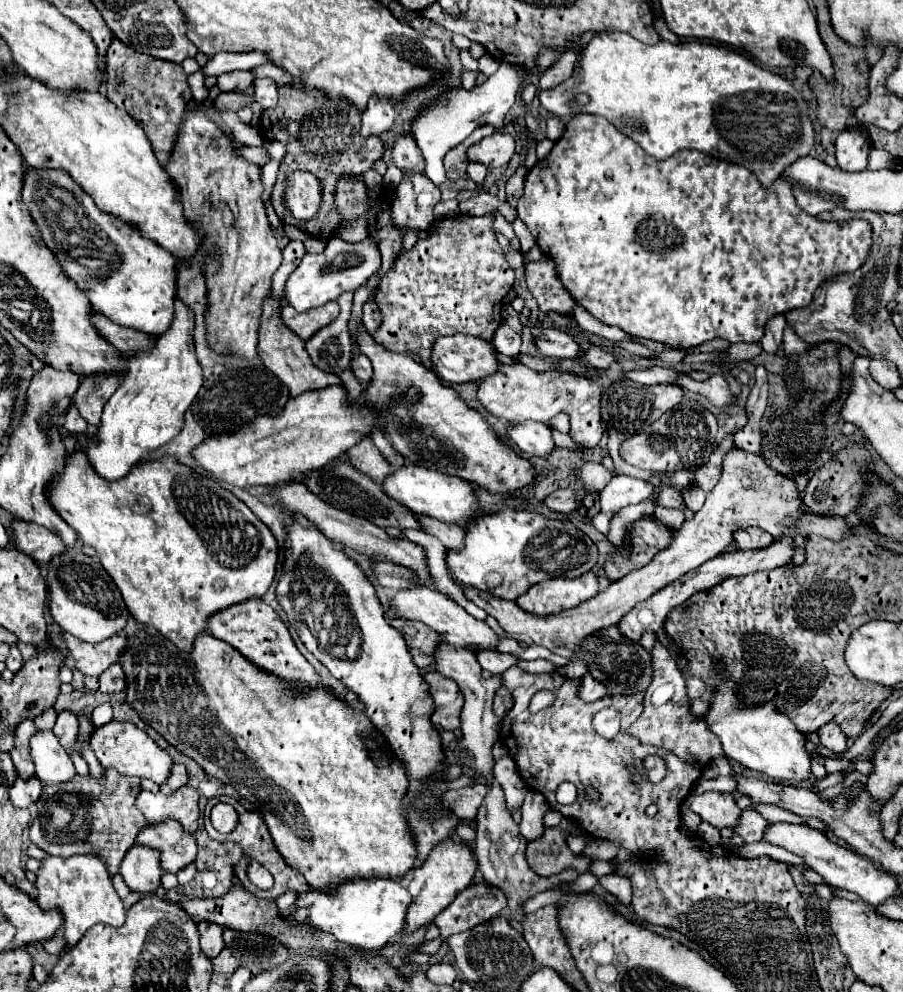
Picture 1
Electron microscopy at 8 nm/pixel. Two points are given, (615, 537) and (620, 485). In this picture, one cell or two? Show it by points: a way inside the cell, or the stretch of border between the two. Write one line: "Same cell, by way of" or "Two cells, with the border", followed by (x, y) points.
Two cells, with the border (607, 536), (609, 524), (614, 515), (617, 515), (628, 505), (635, 505), (646, 499), (654, 498)

